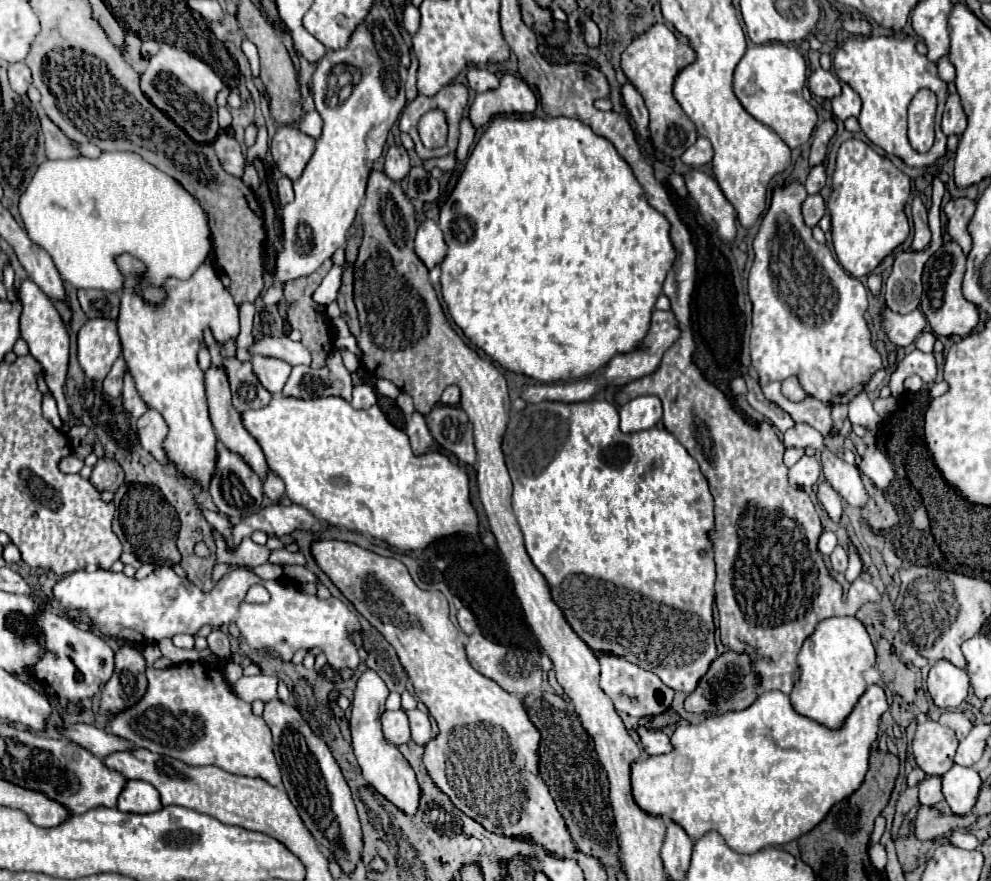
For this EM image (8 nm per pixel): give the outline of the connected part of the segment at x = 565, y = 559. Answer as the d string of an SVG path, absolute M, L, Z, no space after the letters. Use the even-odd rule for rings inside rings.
M586 400L586 402L572 402L572 404L566 404L566 402L528 404L522 410L522 414L514 412L510 416L510 422L502 440L502 450L508 460L508 470L514 484L512 505L518 524L524 532L526 550L530 554L532 564L546 578L552 600L560 606L560 610L564 610L564 618L572 626L572 630L596 654L608 652L608 654L620 656L648 672L654 672L674 692L684 692L684 694L692 692L716 656L716 642L714 642L716 568L714 568L714 546L712 546L714 500L708 490L708 482L702 476L696 460L686 452L686 448L670 432L662 428L622 434L618 428L618 410L606 400ZM556 570L560 570L560 574L570 574L570 576L566 576L562 582L556 584Z

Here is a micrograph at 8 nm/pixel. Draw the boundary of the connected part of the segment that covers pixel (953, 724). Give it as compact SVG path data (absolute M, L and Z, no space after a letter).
M946 710L946 712L940 716L940 724L952 728L952 730L956 732L958 740L964 740L964 738L968 736L968 732L972 730L972 726L974 726L960 710L952 710L952 712Z

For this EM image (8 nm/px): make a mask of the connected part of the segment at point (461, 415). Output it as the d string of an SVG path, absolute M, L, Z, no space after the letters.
M438 404L428 414L428 426L432 430L434 440L444 450L452 452L464 464L476 462L472 424L460 406L454 408L454 406Z

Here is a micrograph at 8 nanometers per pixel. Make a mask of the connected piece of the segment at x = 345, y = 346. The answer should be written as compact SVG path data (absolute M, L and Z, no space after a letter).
M354 336L338 338L338 340L334 342L334 346L336 346L336 350L338 350L338 352L342 352L342 350L350 350L352 354L356 354L358 362L362 362L362 358L364 358L364 354L362 354L362 350L360 350L360 346L358 346L358 342L356 342L356 338L354 338Z

